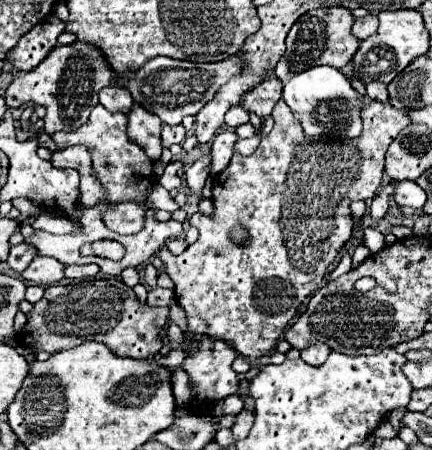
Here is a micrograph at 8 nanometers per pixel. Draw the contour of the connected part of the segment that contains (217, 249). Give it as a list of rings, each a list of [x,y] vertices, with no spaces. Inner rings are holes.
[[[281,99],[275,109],[273,109],[273,119],[275,119],[275,125],[271,129],[271,133],[267,137],[261,139],[257,151],[249,157],[241,157],[241,155],[233,155],[229,167],[219,173],[215,177],[215,185],[213,185],[213,205],[215,205],[215,211],[213,215],[201,215],[201,213],[195,213],[191,217],[191,223],[199,229],[199,239],[187,247],[181,255],[173,255],[165,245],[161,247],[159,251],[159,259],[163,261],[163,269],[159,269],[157,273],[161,275],[163,271],[171,277],[171,281],[175,283],[175,295],[177,295],[177,303],[183,307],[183,311],[187,313],[187,323],[189,323],[189,331],[191,335],[209,335],[209,337],[217,337],[217,339],[223,339],[225,343],[229,343],[235,351],[239,351],[239,355],[243,355],[247,361],[257,361],[261,357],[265,357],[269,351],[275,349],[279,337],[283,335],[283,331],[289,327],[289,323],[293,321],[293,317],[297,315],[299,307],[303,305],[303,301],[307,297],[313,295],[315,289],[321,287],[323,283],[323,277],[329,269],[329,265],[335,261],[339,249],[349,241],[351,237],[351,231],[353,231],[353,219],[351,219],[351,209],[349,209],[349,203],[351,201],[357,201],[357,199],[373,199],[377,195],[377,189],[381,185],[381,175],[383,175],[383,167],[385,167],[385,151],[387,147],[393,143],[393,139],[401,133],[401,129],[405,129],[411,119],[409,119],[409,111],[407,109],[395,109],[391,107],[389,103],[379,103],[379,101],[369,101],[363,109],[363,133],[361,137],[353,139],[353,141],[343,141],[343,143],[329,143],[329,141],[313,141],[313,139],[307,139],[307,135],[303,133],[299,121],[295,119],[295,115],[289,111],[287,103]],[[235,227],[245,227],[249,231],[249,243],[239,247],[231,241],[231,231]]]

